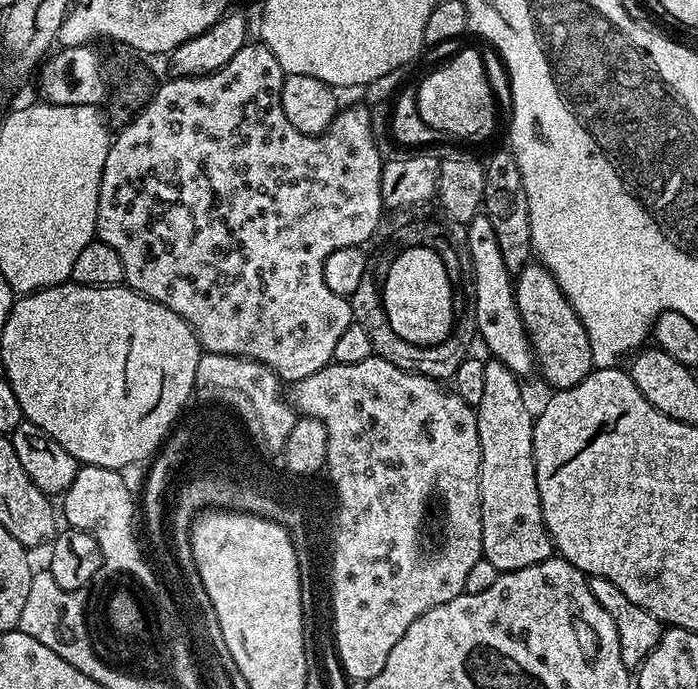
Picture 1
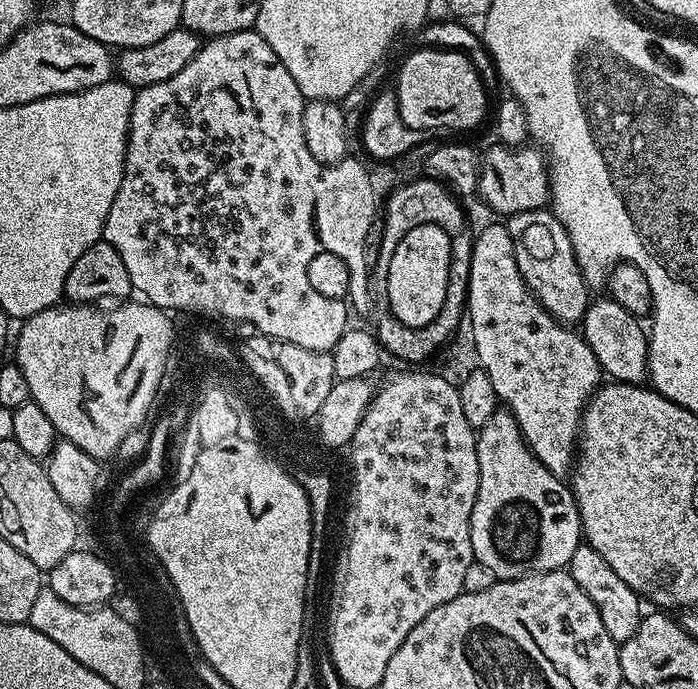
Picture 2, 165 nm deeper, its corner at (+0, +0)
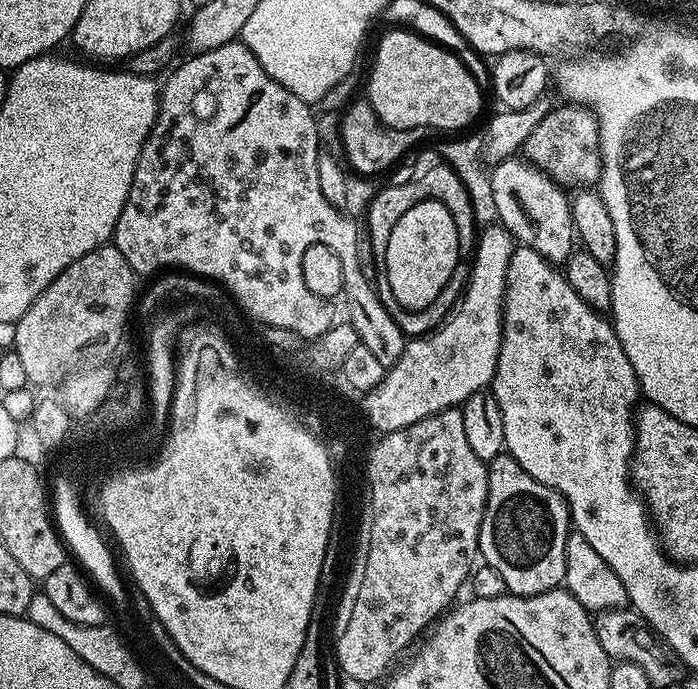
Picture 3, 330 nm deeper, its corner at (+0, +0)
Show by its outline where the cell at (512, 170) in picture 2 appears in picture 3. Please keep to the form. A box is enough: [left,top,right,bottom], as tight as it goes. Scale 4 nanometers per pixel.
[522,102,600,189]

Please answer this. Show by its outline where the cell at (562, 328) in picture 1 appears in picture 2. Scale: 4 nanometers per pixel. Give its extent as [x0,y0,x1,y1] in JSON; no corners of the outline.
[506,207,590,325]

